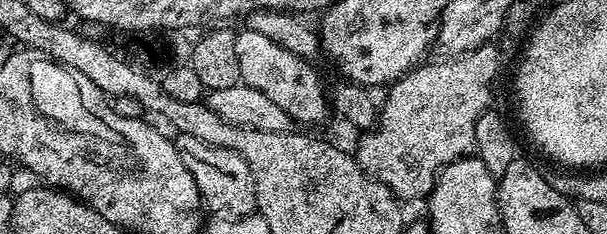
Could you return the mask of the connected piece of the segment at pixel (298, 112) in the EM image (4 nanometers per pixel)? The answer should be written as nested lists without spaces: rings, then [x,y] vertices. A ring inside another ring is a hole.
[[[242,29],[236,37],[236,57],[240,61],[240,77],[252,89],[260,89],[264,97],[280,105],[295,123],[318,123],[328,109],[328,91],[322,88],[322,79],[309,59],[302,59],[294,52],[281,48],[261,33]]]

